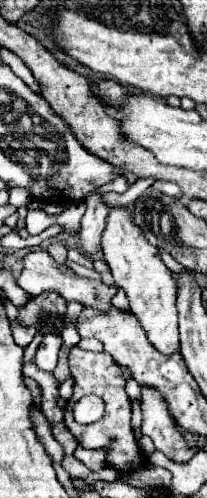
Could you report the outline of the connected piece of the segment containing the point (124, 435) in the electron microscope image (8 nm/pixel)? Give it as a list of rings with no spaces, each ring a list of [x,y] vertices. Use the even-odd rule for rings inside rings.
[[[72,347],[70,349],[70,355],[68,355],[68,363],[70,363],[70,371],[72,371],[72,377],[76,381],[74,385],[74,395],[70,397],[70,401],[66,403],[64,411],[64,423],[68,425],[70,433],[76,437],[76,441],[82,445],[82,447],[104,447],[108,445],[110,439],[114,439],[112,443],[112,449],[108,453],[108,463],[120,471],[132,471],[132,469],[138,469],[142,465],[142,455],[140,455],[140,447],[134,439],[134,431],[130,427],[130,417],[132,417],[132,401],[126,393],[126,383],[132,379],[130,371],[126,371],[126,367],[114,363],[114,359],[110,359],[110,355],[106,351],[102,353],[94,353],[94,351],[82,351],[80,347]],[[84,395],[100,395],[104,405],[106,405],[106,413],[100,421],[96,423],[88,423],[88,425],[82,425],[82,423],[76,423],[74,421],[74,405],[76,401],[80,401]]]

